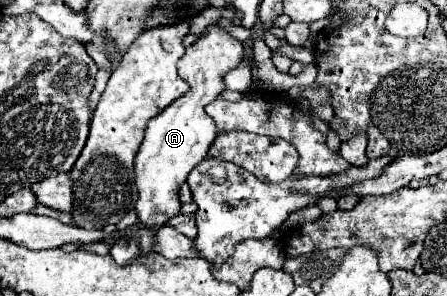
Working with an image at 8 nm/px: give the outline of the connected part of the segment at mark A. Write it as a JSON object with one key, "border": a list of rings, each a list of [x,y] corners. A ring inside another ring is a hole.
{"border":[[[211,25],[205,31],[205,37],[187,47],[187,53],[179,59],[179,75],[191,85],[191,89],[149,121],[145,139],[135,157],[135,185],[139,191],[135,211],[139,223],[145,227],[159,229],[169,221],[169,217],[179,213],[179,187],[187,181],[189,171],[205,157],[217,137],[215,121],[205,113],[205,105],[217,99],[217,95],[225,89],[221,77],[231,67],[237,67],[241,57],[243,43],[217,25]]]}

